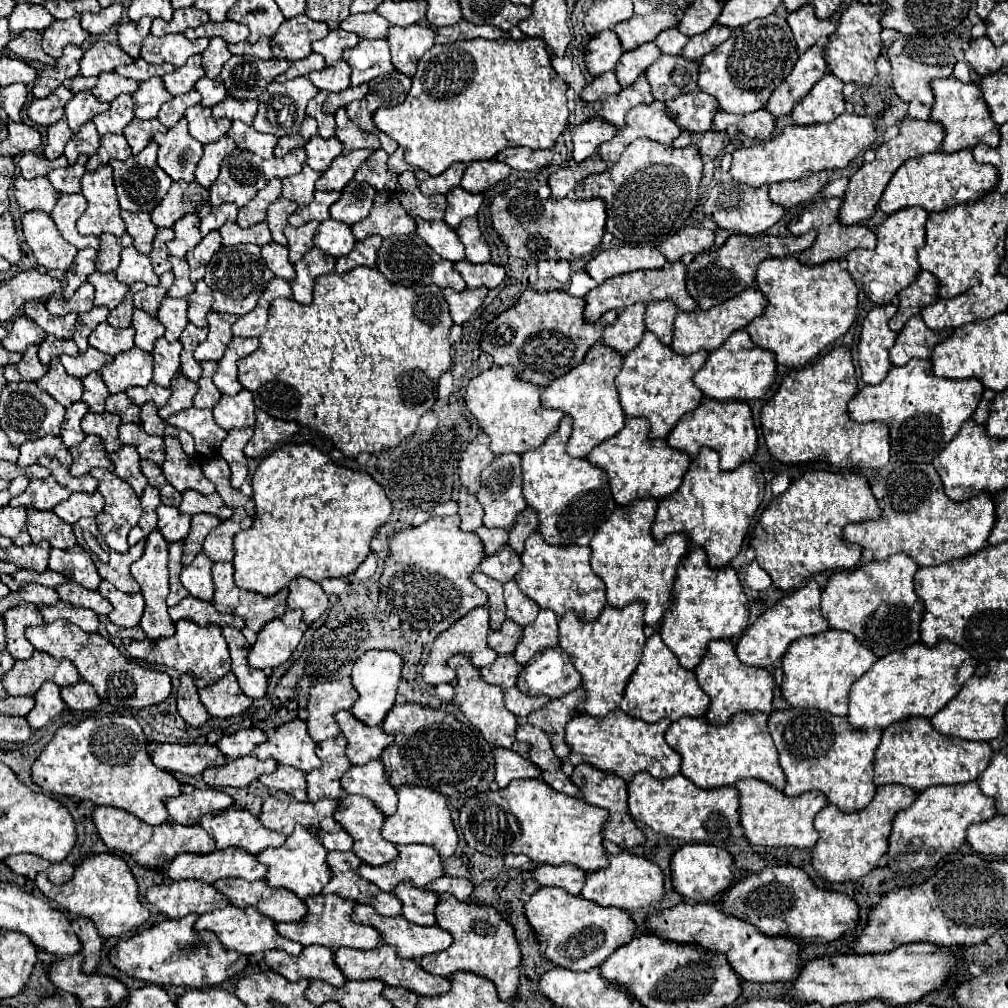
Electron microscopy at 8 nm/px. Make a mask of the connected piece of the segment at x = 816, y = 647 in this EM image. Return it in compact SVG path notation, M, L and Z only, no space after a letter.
M829 629L815 637L801 637L789 645L783 667L781 693L791 707L815 707L833 715L847 715L851 685L863 677L877 661L877 655L865 645L857 643L857 637L845 631Z

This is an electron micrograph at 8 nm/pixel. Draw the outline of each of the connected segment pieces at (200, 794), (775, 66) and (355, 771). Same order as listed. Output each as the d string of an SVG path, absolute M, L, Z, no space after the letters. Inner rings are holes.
M195 789L193 793L183 793L179 797L165 799L165 807L173 821L181 825L197 825L199 819L213 811L223 811L233 807L233 797L219 789Z
M771 13L763 19L733 29L731 37L707 53L699 63L699 87L719 101L721 111L729 113L751 113L763 109L769 95L777 85L791 73L797 63L797 43L785 17Z
M375 759L365 765L353 765L341 779L343 791L349 795L365 795L373 799L389 817L397 811L397 789L389 783L385 765Z

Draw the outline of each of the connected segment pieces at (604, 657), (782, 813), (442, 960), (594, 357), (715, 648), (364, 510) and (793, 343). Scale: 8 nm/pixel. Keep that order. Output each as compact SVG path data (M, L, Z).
M633 601L625 607L605 605L595 621L585 621L573 611L565 613L559 621L559 647L567 651L573 659L575 669L583 677L583 685L587 691L585 711L593 717L605 717L611 711L619 709L619 701L623 699L623 691L633 671L637 669L645 645L645 603Z
M741 779L737 785L741 795L741 825L745 837L753 845L767 847L801 847L811 849L817 843L817 831L813 827L813 817L829 803L821 791L807 791L797 797L789 797L777 787L761 779Z
M439 895L437 925L453 935L453 943L445 951L421 957L419 965L425 971L441 977L449 977L457 971L471 971L491 979L503 1001L515 997L521 975L521 947L513 927L509 925L509 921L505 921L499 911L495 911L495 907L475 905L471 901L457 901L453 895Z
M599 341L593 349L589 349L581 365L571 369L567 375L553 379L551 385L543 387L541 403L549 409L561 409L573 417L573 433L567 443L571 457L587 457L595 445L623 429L627 415L619 403L619 391L615 387L615 377L621 371L621 365L623 355Z
M717 639L709 643L709 651L705 653L705 659L695 667L695 675L699 681L699 687L711 697L711 705L707 711L707 719L713 725L727 725L729 719L741 711L773 711L773 677L767 669L761 667L749 667L741 665L741 661L735 655L735 647L727 639Z
M287 443L261 461L253 475L255 521L249 529L235 535L235 583L241 589L261 595L275 595L285 589L295 577L323 581L329 577L347 577L371 553L371 539L377 529L389 521L393 511L385 489L367 473L351 471L335 465L311 443Z
M769 257L757 269L757 287L769 299L763 315L747 325L751 339L775 353L779 365L801 367L849 331L857 317L857 287L839 261L805 265L797 257Z

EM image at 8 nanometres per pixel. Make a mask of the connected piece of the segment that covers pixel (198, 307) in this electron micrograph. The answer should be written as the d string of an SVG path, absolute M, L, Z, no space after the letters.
M205 281L195 283L195 291L187 299L189 303L189 321L197 327L207 327L207 313L211 311L211 289Z

